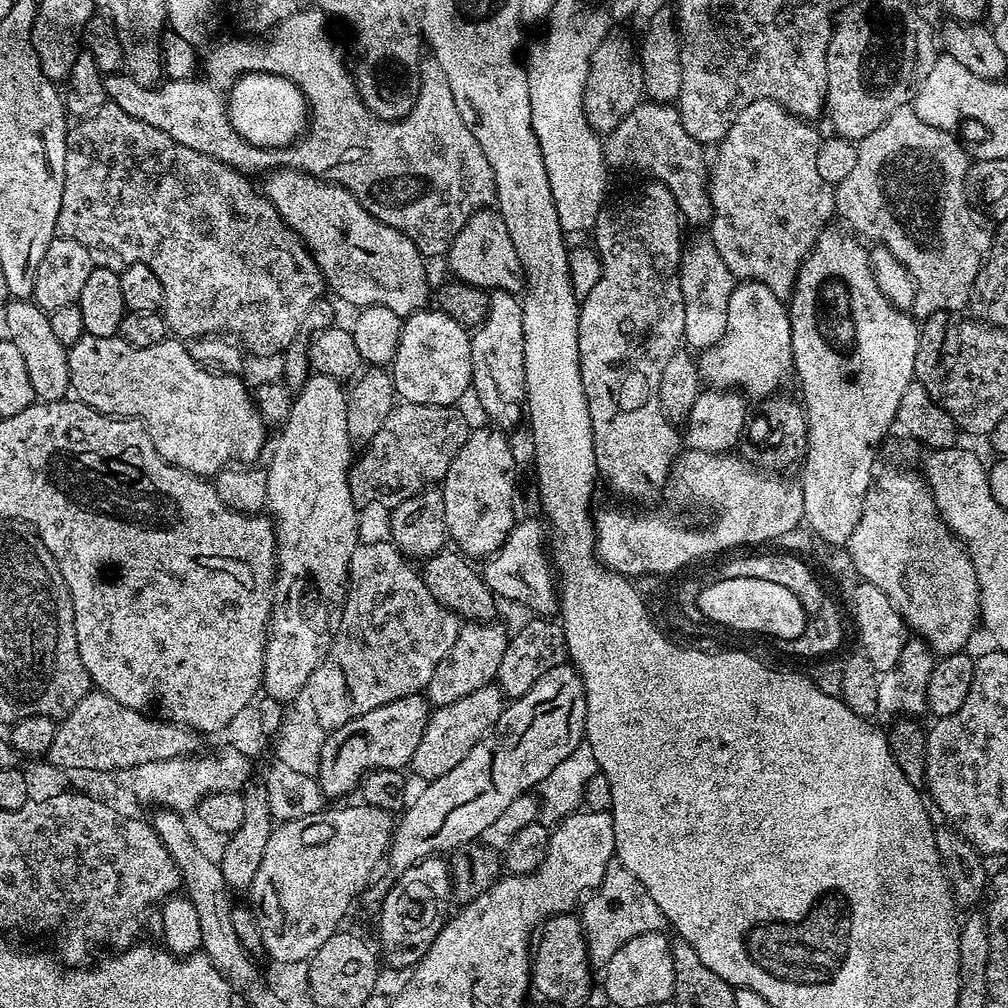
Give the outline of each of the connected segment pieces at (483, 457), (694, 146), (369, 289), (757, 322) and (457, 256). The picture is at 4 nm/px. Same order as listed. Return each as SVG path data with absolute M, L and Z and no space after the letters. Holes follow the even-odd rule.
M495 426L473 427L462 450L450 462L442 481L446 526L451 543L465 557L487 558L506 542L508 531L516 527L516 456L505 433Z
M642 102L603 141L604 159L609 169L629 168L641 172L657 184L664 184L674 194L680 215L692 224L707 225L712 218L712 195L708 193L708 174L705 149L690 138L682 126L679 107L672 104Z
M293 168L269 172L262 183L264 195L312 253L325 285L346 303L356 304L357 309L390 306L402 318L429 307L425 257L406 234L371 216L341 184L318 180Z
M753 280L737 283L730 298L728 329L717 344L699 353L700 378L716 390L739 390L757 402L771 397L793 371L792 327L785 301Z
M477 210L464 223L446 253L448 268L455 279L463 284L473 284L485 290L512 292L510 269L516 253L512 250L510 234L504 225L504 217L496 210ZM492 211L492 212L488 212Z

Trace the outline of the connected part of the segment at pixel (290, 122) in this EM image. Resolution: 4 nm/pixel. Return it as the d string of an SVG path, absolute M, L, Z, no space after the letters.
M245 72L238 77L227 89L226 111L234 130L246 142L263 148L284 148L296 143L304 135L308 123L308 104L298 86L272 72Z

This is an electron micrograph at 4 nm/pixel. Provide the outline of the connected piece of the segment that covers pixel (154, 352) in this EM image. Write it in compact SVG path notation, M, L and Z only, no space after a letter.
M83 335L68 348L68 365L70 366L70 382L72 383L71 391L74 393L75 399L81 400L86 406L90 406L94 410L98 410L107 416L118 416L121 418L135 418L143 424L144 429L150 434L150 442L154 442L154 450L158 450L158 454L162 454L162 458L166 458L166 462L170 462L174 466L178 466L182 470L186 470L195 476L205 478L215 477L217 472L221 472L223 468L229 466L252 466L257 463L256 460L260 456L260 451L264 448L264 428L266 429L266 421L260 417L260 413L254 407L253 397L250 395L250 388L243 384L241 377L236 374L219 374L215 376L215 371L209 370L203 363L197 361L191 356L189 349L185 347L179 339L165 338L158 346L146 346L139 348L138 346L130 346L119 335L115 336L90 336Z

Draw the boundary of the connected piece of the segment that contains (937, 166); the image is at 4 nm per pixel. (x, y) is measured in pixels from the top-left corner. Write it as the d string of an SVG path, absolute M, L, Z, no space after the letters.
M905 106L899 108L886 122L882 122L882 126L878 126L878 130L874 130L874 134L870 134L865 140L856 144L856 149L858 150L856 163L849 176L842 178L842 182L835 185L834 188L836 194L835 215L837 217L841 216L849 224L847 227L857 237L863 238L865 241L881 240L888 247L889 254L898 263L905 264L908 267L908 272L912 275L913 282L916 283L916 305L910 308L911 315L916 318L923 318L935 312L949 311L953 314L959 313L959 308L963 309L967 305L969 298L972 297L972 287L978 278L981 266L984 265L986 255L985 249L968 248L968 232L972 232L976 228L975 222L972 221L972 212L968 209L970 192L966 187L966 181L970 176L970 159L968 160L967 150L952 136L955 135L949 129L930 126L930 122L922 122L922 118L916 116L915 107Z

